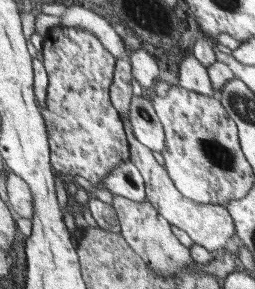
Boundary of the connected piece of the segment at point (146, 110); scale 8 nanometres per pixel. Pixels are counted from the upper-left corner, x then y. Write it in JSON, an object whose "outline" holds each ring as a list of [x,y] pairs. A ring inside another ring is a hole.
{"outline":[[[144,93],[141,97],[133,96],[131,121],[135,135],[142,144],[159,153],[166,150],[166,129],[153,105],[150,94]]]}

